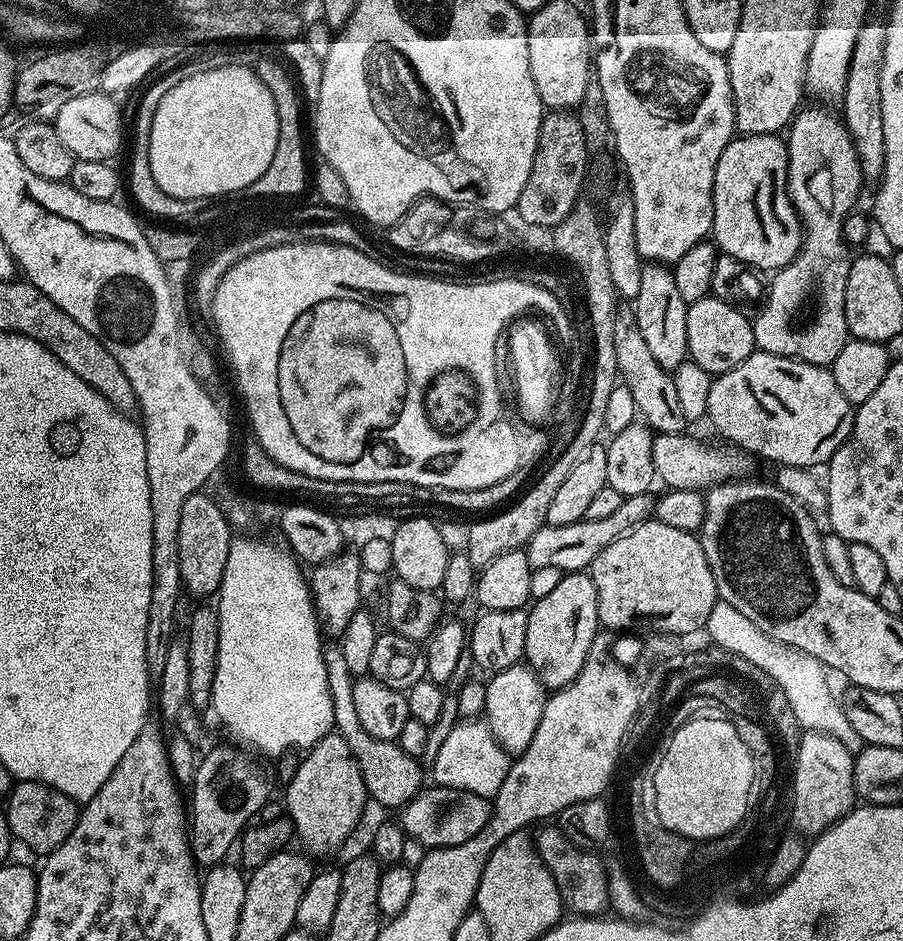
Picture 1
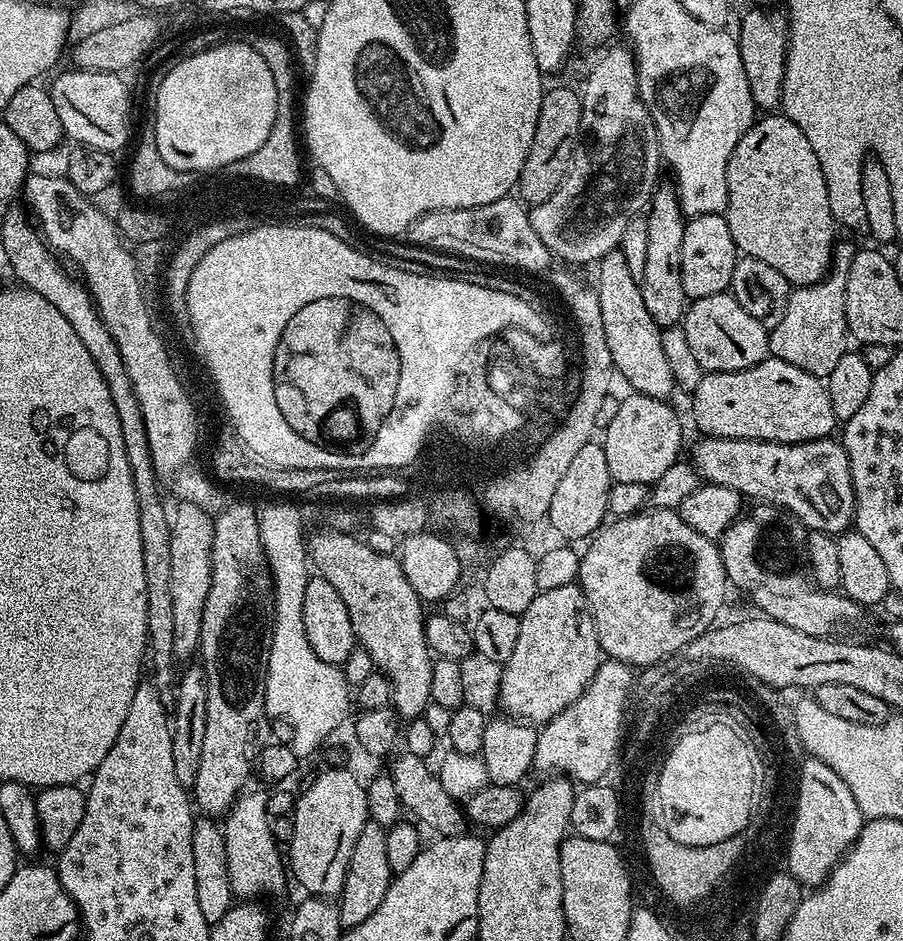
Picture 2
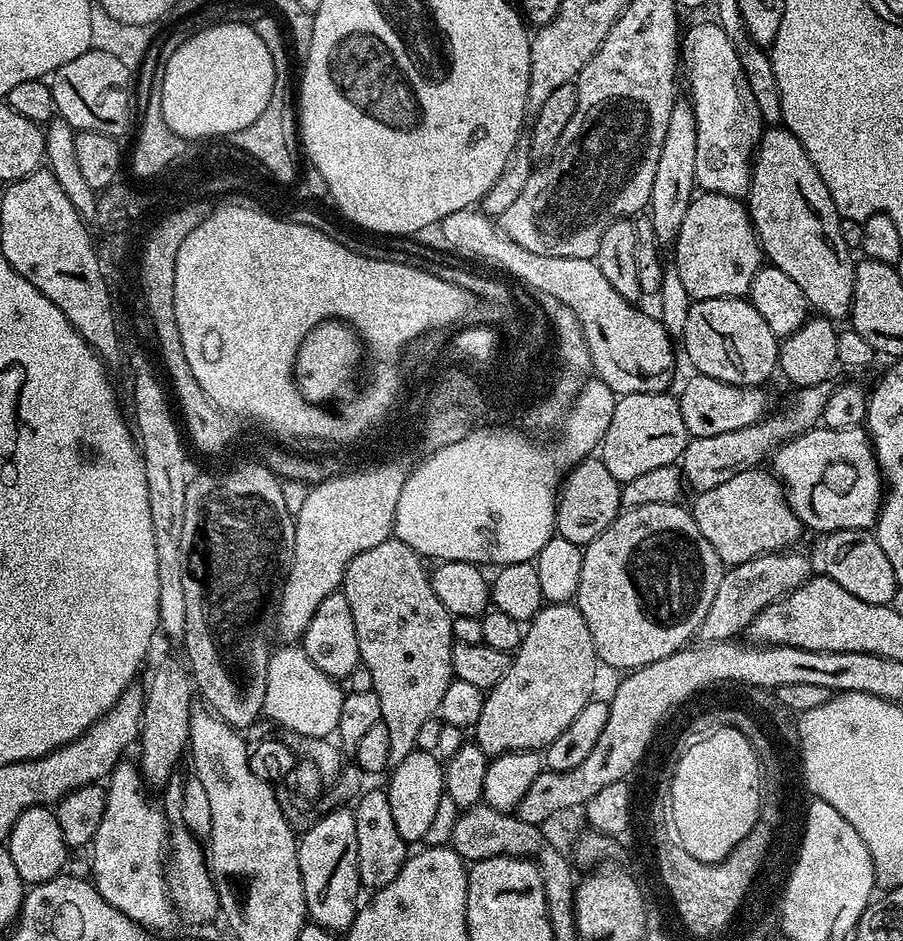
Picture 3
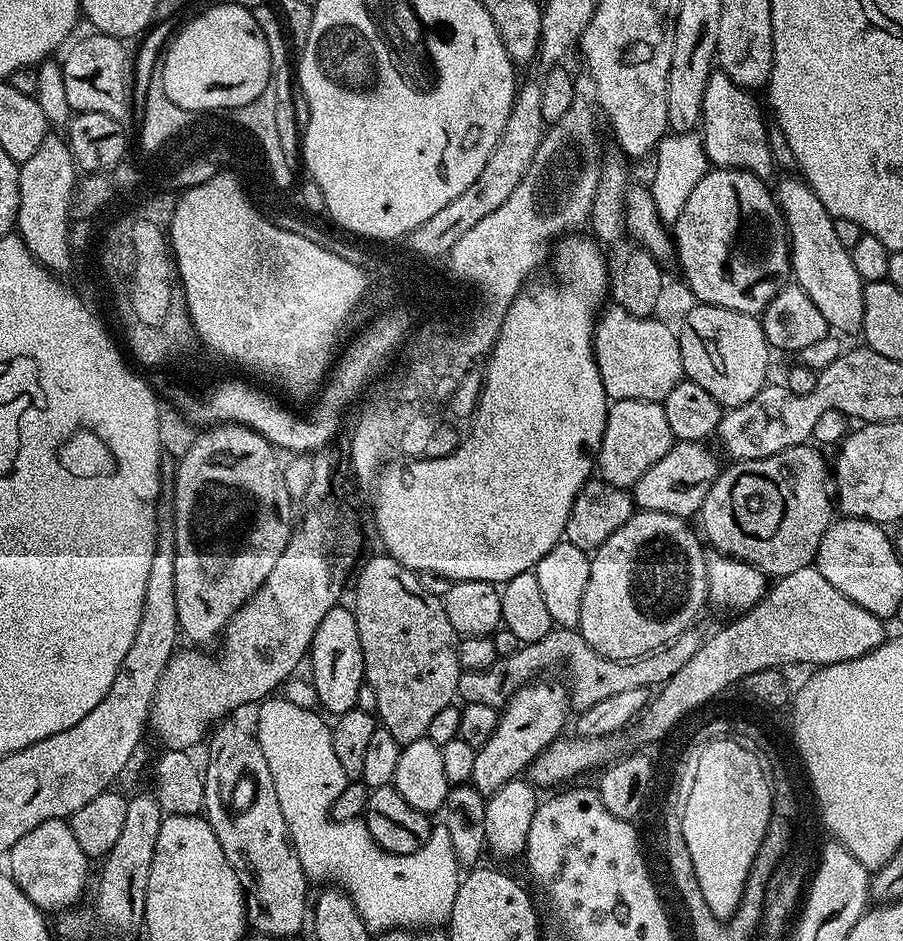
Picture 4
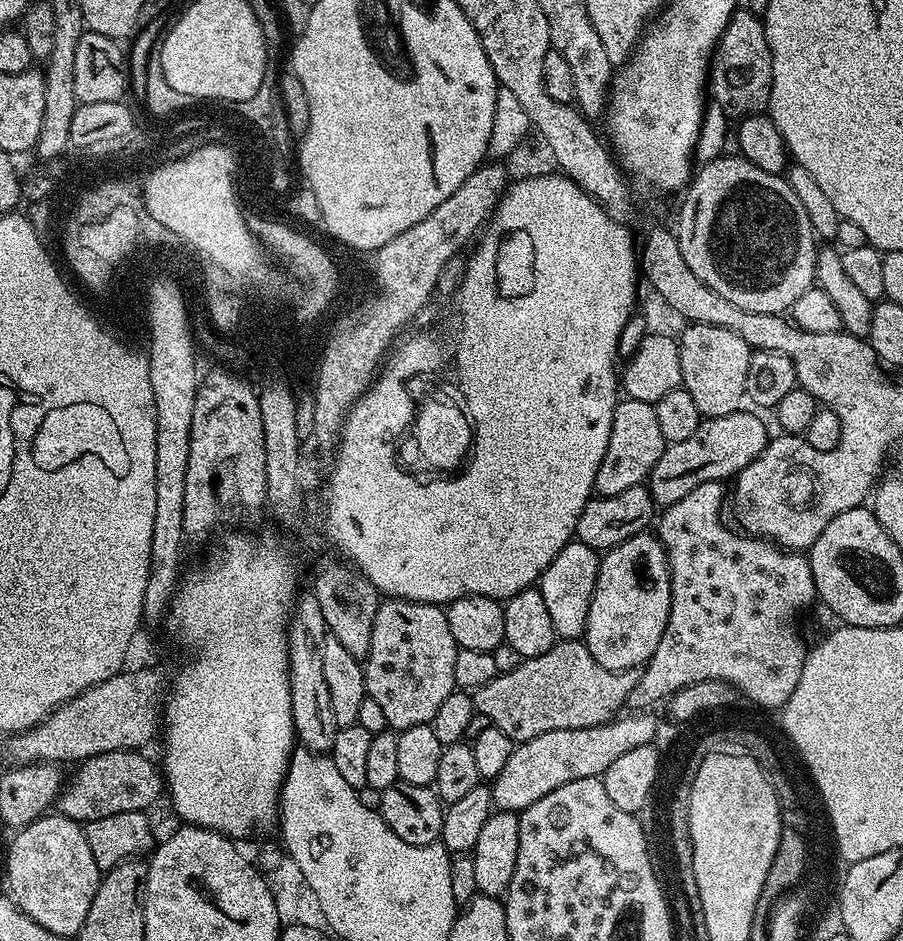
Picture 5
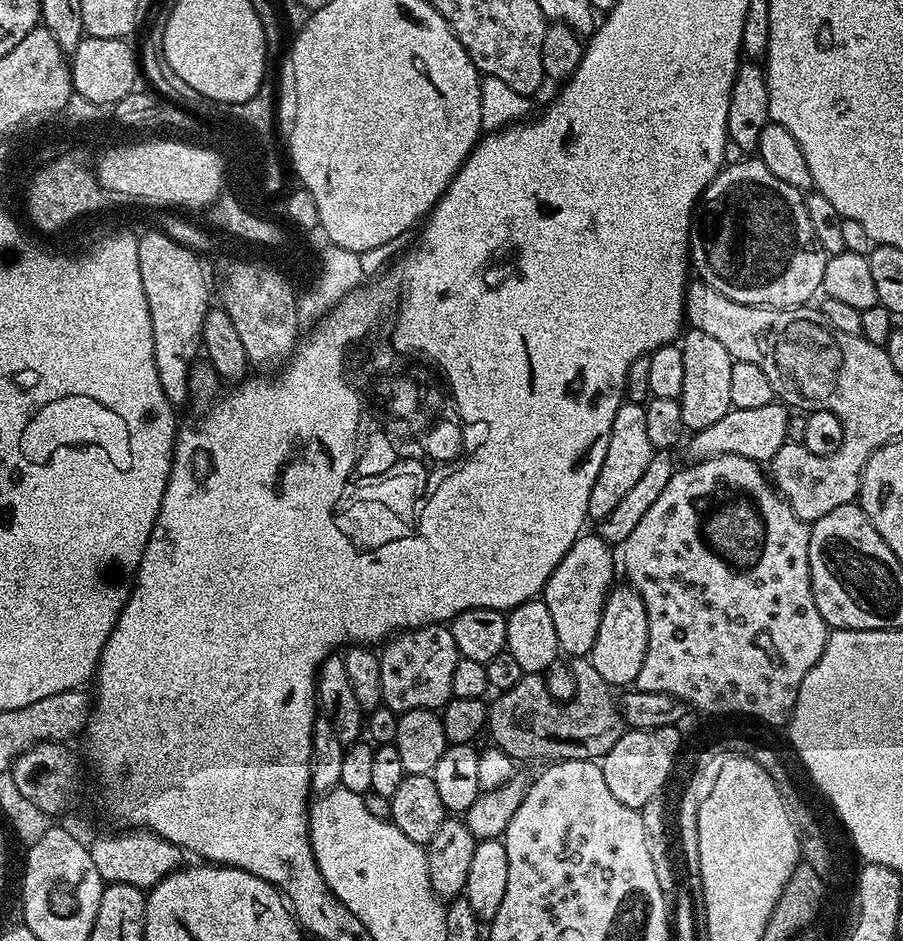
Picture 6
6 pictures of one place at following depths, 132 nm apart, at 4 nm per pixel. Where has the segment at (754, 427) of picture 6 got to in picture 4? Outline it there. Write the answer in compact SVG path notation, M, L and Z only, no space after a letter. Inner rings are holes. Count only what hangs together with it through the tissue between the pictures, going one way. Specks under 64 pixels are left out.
M699 440L673 443L672 449L658 462L654 462L654 466L650 466L650 470L646 470L646 474L642 474L642 478L638 478L638 482L631 489L635 507L646 512L661 512L685 518L695 517L710 486L719 478L722 471L721 457L716 457L708 446Z

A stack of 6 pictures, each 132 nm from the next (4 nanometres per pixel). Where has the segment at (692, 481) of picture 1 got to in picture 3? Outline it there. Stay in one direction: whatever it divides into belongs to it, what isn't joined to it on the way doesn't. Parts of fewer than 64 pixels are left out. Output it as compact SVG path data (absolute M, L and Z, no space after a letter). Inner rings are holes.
M814 427L809 432L803 432L801 436L784 441L784 445L772 453L770 468L776 479L783 484L788 505L805 529L813 528L814 531L820 532L819 534L875 529L876 520L880 517L880 506L884 503L886 485L883 476L880 475L872 439L863 427L850 430Z

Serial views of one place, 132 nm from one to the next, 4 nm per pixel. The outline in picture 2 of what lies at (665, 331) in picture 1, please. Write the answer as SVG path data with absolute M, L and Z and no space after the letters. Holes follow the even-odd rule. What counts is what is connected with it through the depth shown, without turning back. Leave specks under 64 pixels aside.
M657 187L652 194L652 199L646 209L646 270L642 270L640 289L642 290L642 302L646 302L646 311L650 318L654 318L660 329L672 328L683 321L686 311L686 297L682 290L682 234L686 217L680 208L680 199L676 196L675 187Z

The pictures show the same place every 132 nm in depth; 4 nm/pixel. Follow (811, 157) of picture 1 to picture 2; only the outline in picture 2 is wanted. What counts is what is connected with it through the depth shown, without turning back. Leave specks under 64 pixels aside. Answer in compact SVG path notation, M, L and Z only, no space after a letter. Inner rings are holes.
M837 243L828 275L805 288L793 287L782 322L778 322L778 326L768 333L768 350L775 359L790 362L790 366L798 366L798 370L806 370L806 374L821 378L826 378L830 370L838 366L842 354L850 348L846 322L846 278L857 250L855 243Z

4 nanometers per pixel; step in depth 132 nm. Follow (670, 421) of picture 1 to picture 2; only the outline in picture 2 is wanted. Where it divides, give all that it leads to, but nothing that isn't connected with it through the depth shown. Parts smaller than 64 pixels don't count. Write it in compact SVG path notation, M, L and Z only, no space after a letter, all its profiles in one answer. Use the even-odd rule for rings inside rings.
M619 250L606 254L594 265L594 287L598 303L602 305L602 327L606 330L606 343L610 345L613 369L629 384L632 392L640 392L655 400L667 401L677 387L671 376L669 361L662 350L662 329L650 318L646 302L642 302L640 282L630 274L626 258Z

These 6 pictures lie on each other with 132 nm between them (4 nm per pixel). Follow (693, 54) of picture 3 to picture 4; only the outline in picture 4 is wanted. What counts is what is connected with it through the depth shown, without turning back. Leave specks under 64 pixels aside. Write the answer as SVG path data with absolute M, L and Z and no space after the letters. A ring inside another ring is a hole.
M713 71L704 95L702 135L709 165L718 168L740 168L758 177L768 178L774 172L768 124L747 88L739 88L725 72Z

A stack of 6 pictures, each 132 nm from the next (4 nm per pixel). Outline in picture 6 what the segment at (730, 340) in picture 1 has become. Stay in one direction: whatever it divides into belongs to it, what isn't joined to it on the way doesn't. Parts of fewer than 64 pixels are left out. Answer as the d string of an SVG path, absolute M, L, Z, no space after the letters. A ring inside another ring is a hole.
M689 327L683 333L679 346L683 363L682 394L679 398L682 422L689 433L701 432L706 430L706 426L714 426L718 418L733 409L730 402L730 370L734 361L722 342L710 338L710 334L700 328Z

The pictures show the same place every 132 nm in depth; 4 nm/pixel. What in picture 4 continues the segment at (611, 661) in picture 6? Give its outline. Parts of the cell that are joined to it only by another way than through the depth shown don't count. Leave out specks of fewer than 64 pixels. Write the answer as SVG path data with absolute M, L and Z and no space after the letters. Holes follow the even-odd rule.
M636 510L633 511L628 521L622 526L618 526L618 530L614 530L614 534L610 534L610 538L606 538L606 542L602 542L600 548L591 553L590 582L586 582L586 594L582 594L582 618L580 619L578 630L582 634L582 638L586 638L588 645L594 650L598 650L598 654L602 654L611 660L633 660L642 654L650 654L654 650L666 646L671 640L678 638L678 634L682 634L685 630L693 627L697 623L696 615L703 610L704 604L706 605L709 601L708 556L706 555L706 551L704 552L705 545L698 535L697 529L695 527L692 529L688 524L691 523L683 516Z

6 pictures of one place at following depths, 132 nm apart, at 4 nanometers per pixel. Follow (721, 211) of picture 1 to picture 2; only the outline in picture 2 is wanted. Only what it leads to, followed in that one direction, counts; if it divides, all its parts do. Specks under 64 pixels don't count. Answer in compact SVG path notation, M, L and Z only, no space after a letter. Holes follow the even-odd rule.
M761 115L742 134L726 166L726 190L726 219L737 253L774 266L793 286L805 288L828 275L838 228L830 214L826 178L806 134L788 116Z

